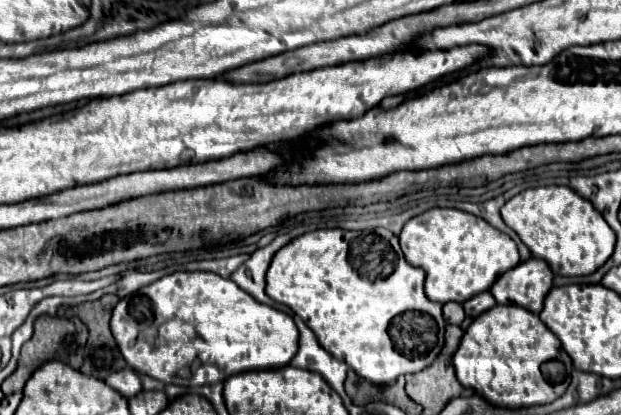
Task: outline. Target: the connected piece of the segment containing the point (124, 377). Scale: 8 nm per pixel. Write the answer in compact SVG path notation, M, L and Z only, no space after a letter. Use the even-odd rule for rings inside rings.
M126 367L122 371L116 371L114 375L110 375L110 379L106 379L106 383L112 389L116 389L118 393L122 393L126 399L130 399L130 397L134 397L136 393L142 391L140 379L138 379L138 375L130 367Z

